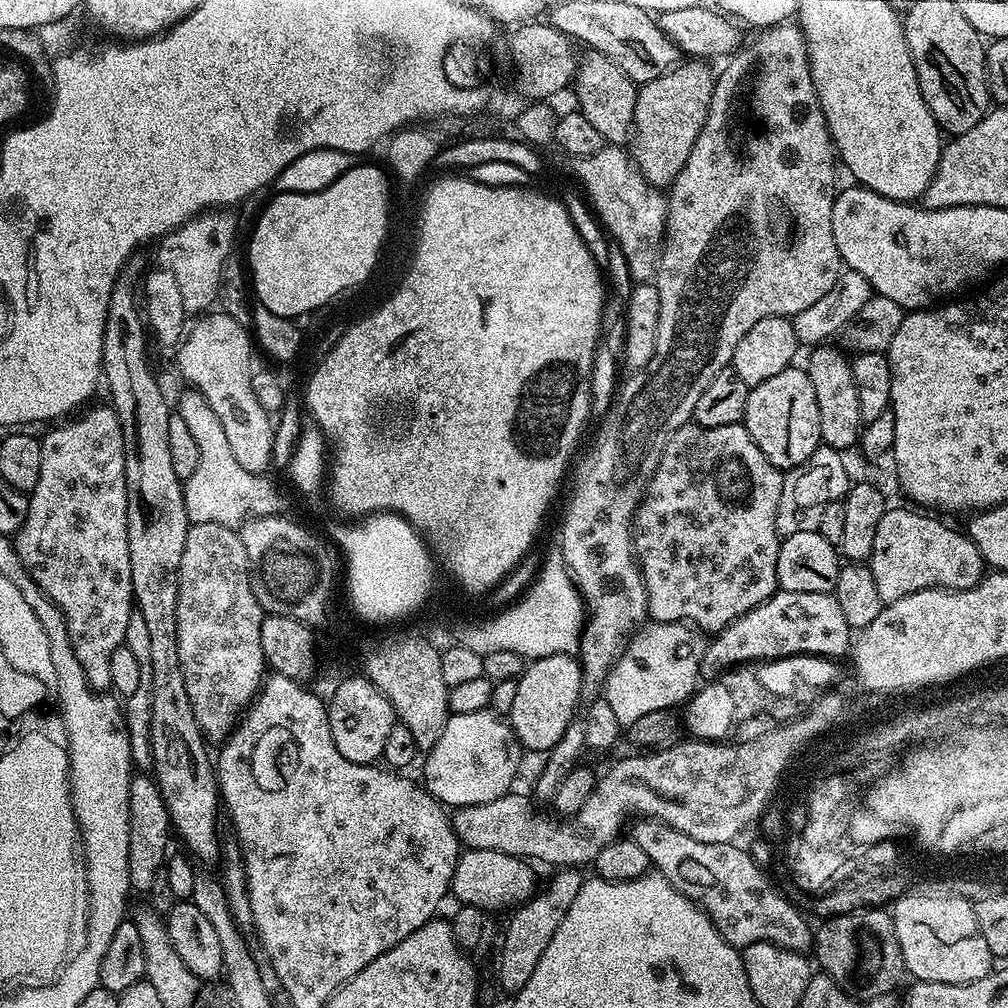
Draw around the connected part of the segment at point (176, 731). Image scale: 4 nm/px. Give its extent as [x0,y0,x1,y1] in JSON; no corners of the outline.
[102,254,222,861]

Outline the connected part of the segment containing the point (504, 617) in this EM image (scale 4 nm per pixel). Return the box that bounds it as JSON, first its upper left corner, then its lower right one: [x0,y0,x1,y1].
[464,559,586,661]

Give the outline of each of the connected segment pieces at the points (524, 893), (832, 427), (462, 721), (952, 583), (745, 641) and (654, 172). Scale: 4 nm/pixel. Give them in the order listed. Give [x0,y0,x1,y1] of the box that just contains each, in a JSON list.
[[451,848,537,909],[806,346,864,450],[422,710,520,810],[870,507,986,602],[700,591,854,678],[630,58,716,190]]

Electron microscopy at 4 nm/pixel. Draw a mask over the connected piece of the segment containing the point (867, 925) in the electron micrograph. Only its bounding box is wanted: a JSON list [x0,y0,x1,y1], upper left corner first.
[814,907,906,1001]

